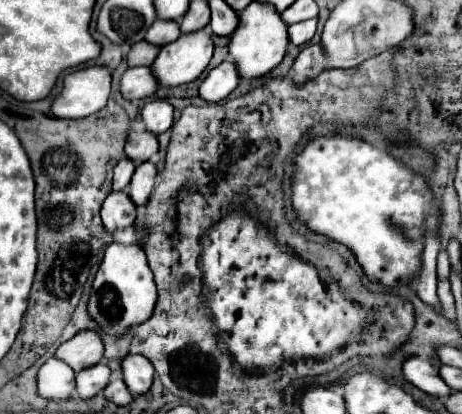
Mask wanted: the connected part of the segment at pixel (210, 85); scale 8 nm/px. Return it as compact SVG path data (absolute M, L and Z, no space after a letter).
M225 60L207 74L207 78L203 80L203 84L199 88L199 96L205 98L207 102L219 102L237 88L239 80L241 78L239 78L235 62Z

